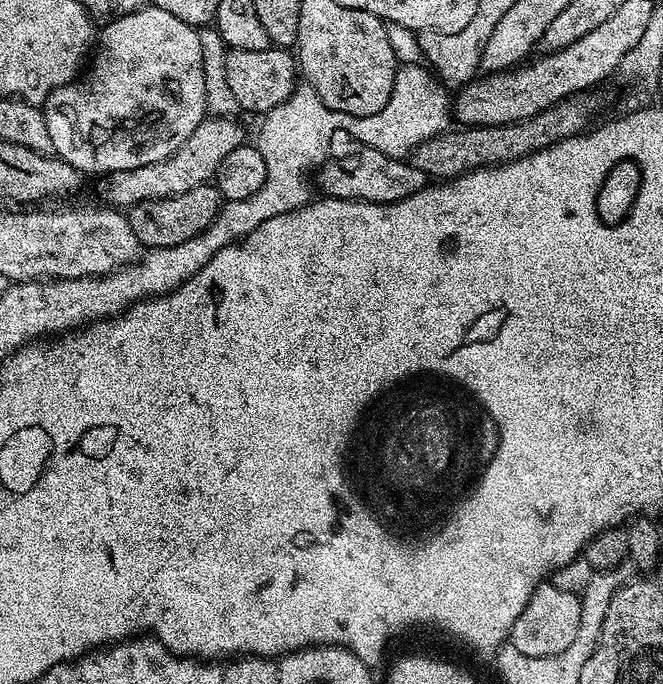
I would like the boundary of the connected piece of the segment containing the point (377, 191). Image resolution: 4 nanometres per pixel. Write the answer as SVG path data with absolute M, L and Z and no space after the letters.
M363 146L355 149L349 156L329 158L320 165L314 180L320 183L325 197L333 200L365 200L375 204L398 202L410 194L420 192L429 183L430 178L404 158L387 156L382 150Z

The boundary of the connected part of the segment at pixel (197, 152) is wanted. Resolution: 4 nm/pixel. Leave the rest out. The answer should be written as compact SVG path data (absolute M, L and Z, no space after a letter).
M209 115L197 126L194 134L186 138L186 142L175 145L163 158L153 159L156 160L153 164L140 162L137 168L132 168L129 172L112 172L109 176L102 177L96 184L97 194L104 199L101 201L105 205L117 210L127 210L147 200L178 196L196 186L209 183L216 175L218 162L222 162L222 158L226 158L230 150L245 143L244 128L238 121L239 119L230 116Z

